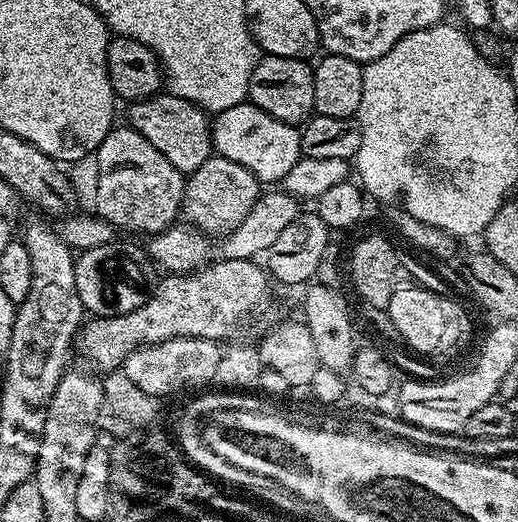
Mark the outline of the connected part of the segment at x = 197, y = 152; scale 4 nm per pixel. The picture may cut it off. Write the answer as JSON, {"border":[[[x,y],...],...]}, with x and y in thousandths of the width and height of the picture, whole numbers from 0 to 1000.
{"border":[[[324,178],[266,190],[251,195],[247,205],[247,241],[284,262],[284,270],[292,270],[292,278],[299,278],[299,285],[307,285],[307,293],[315,293],[315,301],[322,301],[322,308],[330,308],[330,316],[338,316],[351,335],[365,337],[413,295],[407,228],[390,205]]]}

